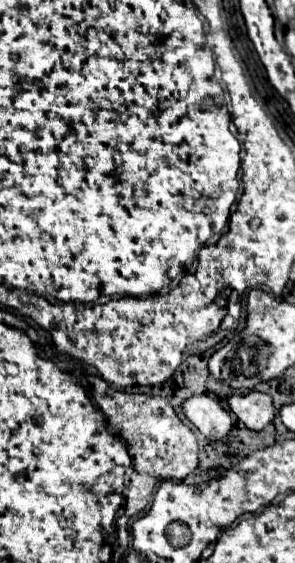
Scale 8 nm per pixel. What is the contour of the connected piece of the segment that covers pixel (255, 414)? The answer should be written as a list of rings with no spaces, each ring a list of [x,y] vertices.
[[[259,391],[231,393],[229,407],[239,421],[243,421],[249,429],[255,429],[255,431],[261,431],[263,427],[267,427],[275,415],[271,397]]]

